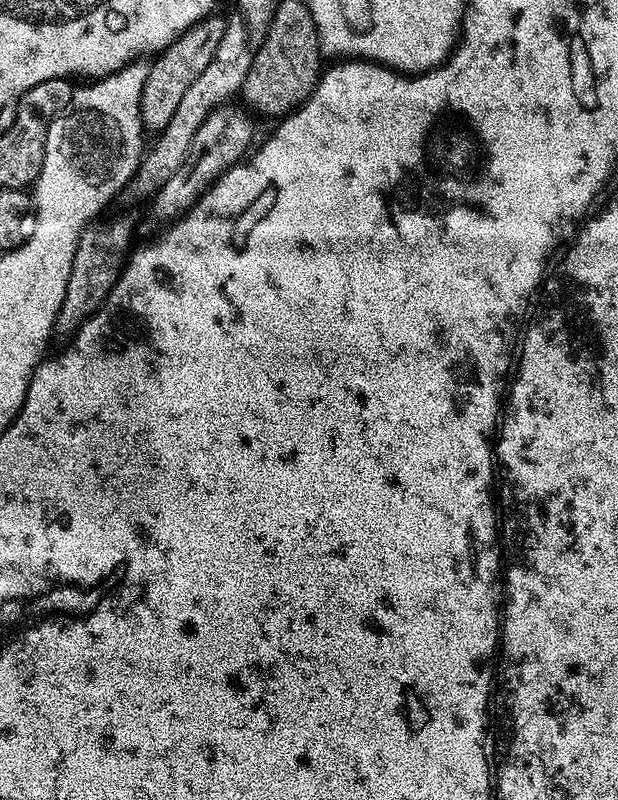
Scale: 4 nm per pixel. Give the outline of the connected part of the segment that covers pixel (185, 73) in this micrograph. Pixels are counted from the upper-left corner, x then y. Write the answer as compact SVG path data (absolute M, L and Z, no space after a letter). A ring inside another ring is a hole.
M209 15L189 27L170 47L164 49L151 61L140 103L145 129L153 132L164 129L178 110L178 105L182 102L186 90L190 88L190 83L194 82L194 79L198 78L210 64L228 24L225 17L220 18L216 15Z

